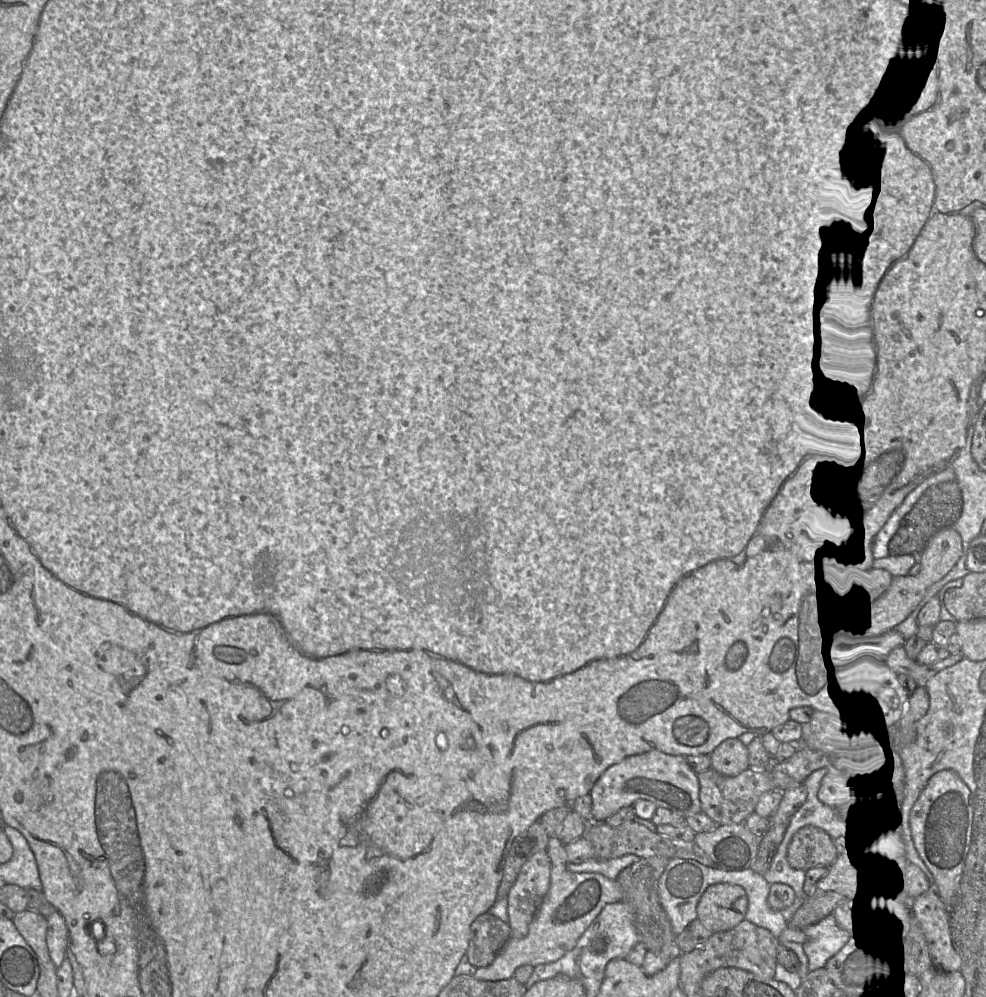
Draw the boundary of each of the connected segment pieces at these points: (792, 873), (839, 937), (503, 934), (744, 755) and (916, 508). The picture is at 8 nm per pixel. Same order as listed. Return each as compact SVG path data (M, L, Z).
M796 830L793 831L789 840L784 840L783 838L770 868L763 874L763 877L770 884L784 883L789 885L795 891L796 897L806 900L808 898L808 895L804 891L806 871L792 868L787 860L788 845L795 833Z
M836 911L804 929L807 941L803 943L808 957L808 969L825 967L828 960L840 951L850 938L836 916Z
M490 911L478 915L471 924L470 940L466 956L476 968L490 965L511 938L508 923Z
M738 738L721 742L710 754L711 768L716 772L734 777L748 769L748 748Z
M951 467L930 476L905 497L884 523L876 545L877 558L890 554L919 555L939 530L954 526L962 507L962 492Z

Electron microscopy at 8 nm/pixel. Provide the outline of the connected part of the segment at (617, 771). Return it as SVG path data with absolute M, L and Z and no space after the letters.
M658 750L629 756L610 766L590 791L594 823L602 823L623 807L637 800L648 800L657 807L667 808L684 818L702 811L698 776L684 756L674 756Z

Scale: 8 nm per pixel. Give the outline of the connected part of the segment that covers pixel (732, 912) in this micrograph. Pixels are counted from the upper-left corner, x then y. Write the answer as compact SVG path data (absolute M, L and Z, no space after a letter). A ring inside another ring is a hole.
M717 883L709 886L697 904L697 919L712 933L737 926L748 911L748 896L740 885Z

